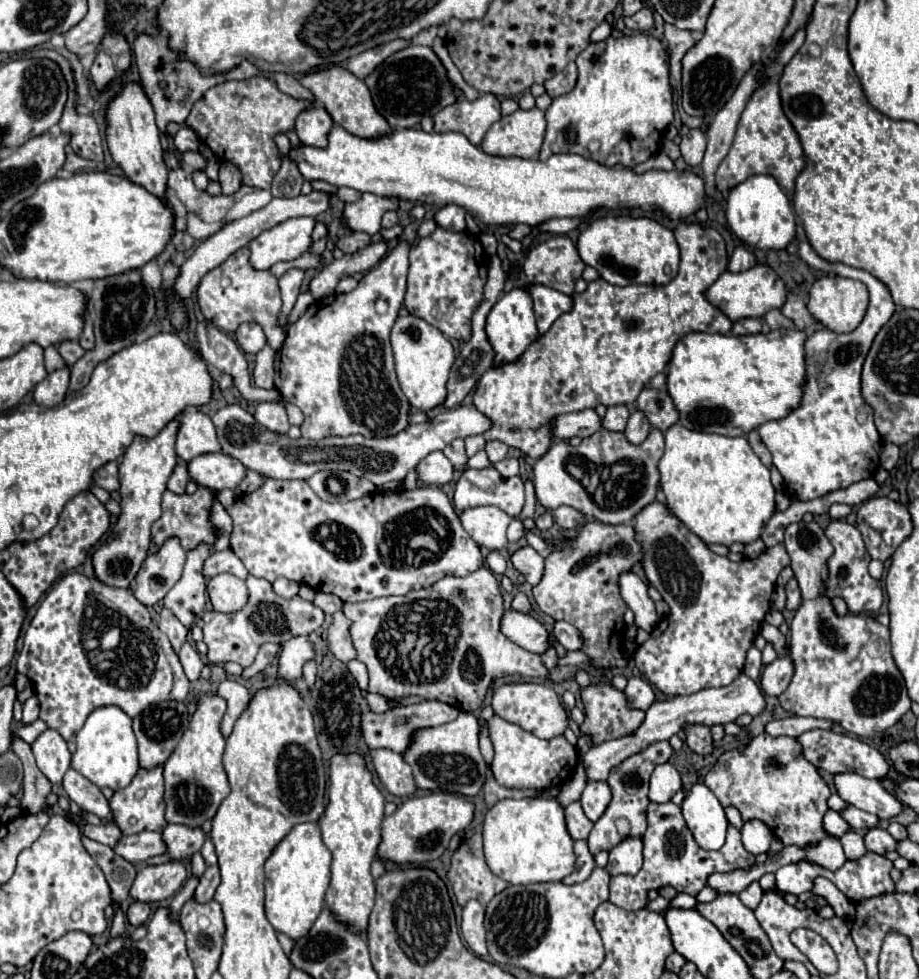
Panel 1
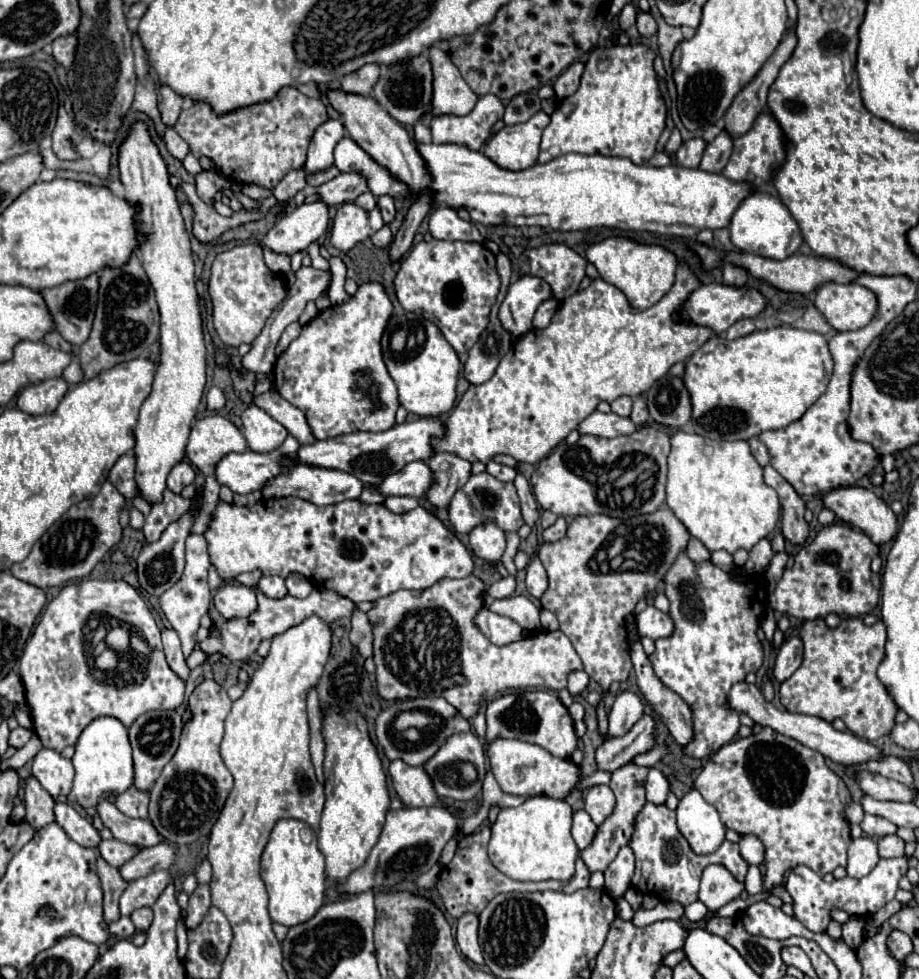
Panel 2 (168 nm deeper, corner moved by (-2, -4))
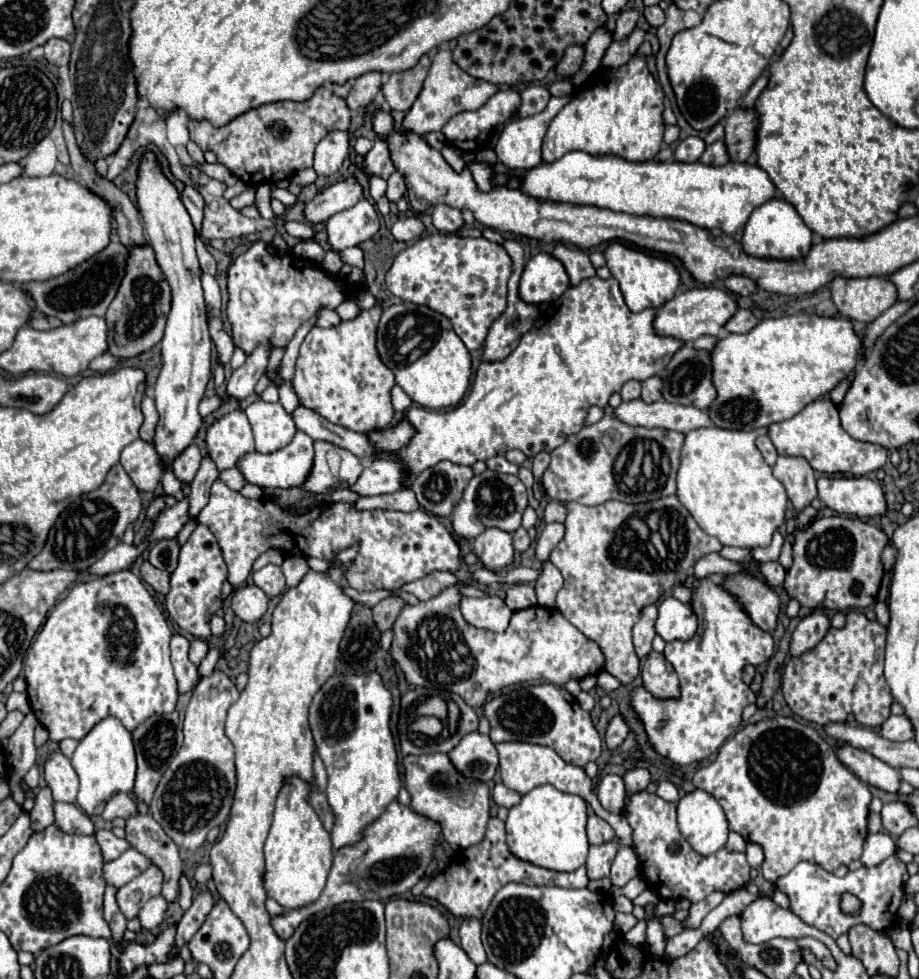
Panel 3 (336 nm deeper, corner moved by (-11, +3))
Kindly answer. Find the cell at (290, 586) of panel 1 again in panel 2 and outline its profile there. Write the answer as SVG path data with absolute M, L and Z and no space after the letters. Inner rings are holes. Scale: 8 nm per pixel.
M261 576L261 580L257 582L257 590L261 590L267 598L283 598L283 596L287 596L285 580L279 578L279 576Z

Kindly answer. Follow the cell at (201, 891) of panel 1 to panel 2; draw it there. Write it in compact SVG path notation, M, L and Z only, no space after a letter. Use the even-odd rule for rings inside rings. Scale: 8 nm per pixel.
M207 884L197 886L197 890L189 896L189 906L187 906L187 916L185 916L185 928L197 928L203 920L203 916L207 914L211 906L211 892Z

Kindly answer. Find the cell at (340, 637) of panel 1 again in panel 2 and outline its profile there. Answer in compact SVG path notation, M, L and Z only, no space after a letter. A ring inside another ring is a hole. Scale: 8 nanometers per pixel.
M355 612L351 616L351 644L359 650L361 656L369 658L373 654L373 628L365 612Z

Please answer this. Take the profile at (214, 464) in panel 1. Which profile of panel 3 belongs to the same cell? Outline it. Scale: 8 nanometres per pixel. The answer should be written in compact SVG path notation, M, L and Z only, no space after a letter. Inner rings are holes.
M298 431L296 437L284 447L284 449L278 449L274 453L246 453L244 457L238 459L236 467L240 469L240 473L244 475L244 479L252 485L258 485L258 487L282 487L282 489L288 489L288 487L300 487L304 483L304 477L308 477L310 469L312 469L312 457L314 457L314 451L312 451L312 439Z

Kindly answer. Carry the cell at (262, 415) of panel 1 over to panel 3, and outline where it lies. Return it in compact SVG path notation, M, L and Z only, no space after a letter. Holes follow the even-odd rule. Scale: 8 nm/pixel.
M256 399L246 407L246 415L250 419L256 451L272 453L288 445L296 433L296 425L292 417L284 411L280 403L266 403Z

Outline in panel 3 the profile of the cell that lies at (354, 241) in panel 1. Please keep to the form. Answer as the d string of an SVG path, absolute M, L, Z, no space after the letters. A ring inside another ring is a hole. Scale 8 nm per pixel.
M418 217L398 219L392 227L392 235L396 241L412 241L412 239L418 239L422 233L424 233L424 225Z

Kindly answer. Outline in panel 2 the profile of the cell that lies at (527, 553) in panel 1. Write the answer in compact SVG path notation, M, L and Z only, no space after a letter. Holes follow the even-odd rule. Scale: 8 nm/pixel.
M539 558L531 560L529 566L527 566L527 590L537 600L547 590L547 572L545 572L545 568L543 568L543 564L541 564Z

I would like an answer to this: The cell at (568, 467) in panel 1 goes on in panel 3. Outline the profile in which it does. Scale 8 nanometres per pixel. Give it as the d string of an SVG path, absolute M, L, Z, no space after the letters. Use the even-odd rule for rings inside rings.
M612 407L604 409L604 417L590 425L582 427L576 435L568 437L564 445L556 447L550 455L552 461L542 475L542 487L552 501L558 503L582 503L582 505L602 505L606 501L622 501L622 503L646 503L654 499L662 499L676 493L676 471L680 465L680 449L684 445L684 435L668 429L646 429L646 427L630 427L612 417Z

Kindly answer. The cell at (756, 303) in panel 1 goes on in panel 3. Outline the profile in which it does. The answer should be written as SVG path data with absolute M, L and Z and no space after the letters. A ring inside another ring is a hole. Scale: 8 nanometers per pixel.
M694 287L688 291L682 291L674 295L668 303L664 303L658 309L654 329L660 335L676 337L682 341L696 341L700 335L714 335L718 337L724 329L724 325L730 321L730 317L738 311L736 297L730 291L716 289L716 287Z

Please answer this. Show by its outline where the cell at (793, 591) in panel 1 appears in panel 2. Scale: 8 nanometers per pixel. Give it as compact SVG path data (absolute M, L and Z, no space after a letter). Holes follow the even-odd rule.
M843 524L825 526L817 532L815 540L795 554L793 566L785 570L777 588L769 594L767 604L801 620L825 618L827 614L865 616L877 606L881 592L881 576L871 572L871 560L877 552L877 546L867 534Z

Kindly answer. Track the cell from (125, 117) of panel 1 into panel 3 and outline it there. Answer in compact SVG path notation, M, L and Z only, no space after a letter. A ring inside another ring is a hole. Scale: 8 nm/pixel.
M146 151L140 157L138 181L136 181L138 209L146 225L148 243L154 249L158 267L166 275L172 287L172 309L166 319L166 331L160 341L162 347L162 369L154 385L154 403L158 409L158 425L154 435L154 449L160 455L164 467L168 467L188 445L192 445L202 417L198 413L200 399L204 397L206 385L212 377L212 339L208 333L208 317L204 291L200 283L200 263L196 257L196 231L192 219L180 199L174 183L164 175L156 153Z

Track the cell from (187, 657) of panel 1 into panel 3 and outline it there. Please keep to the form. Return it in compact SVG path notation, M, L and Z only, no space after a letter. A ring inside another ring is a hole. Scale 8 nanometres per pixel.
M198 525L190 539L180 549L180 563L178 569L170 577L170 591L166 595L166 611L168 615L184 627L188 633L200 639L208 639L210 631L210 617L222 607L220 589L226 579L226 565L216 543L216 537L210 533L208 527Z

